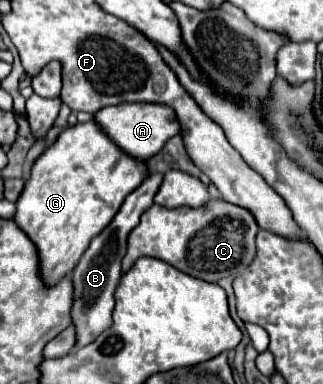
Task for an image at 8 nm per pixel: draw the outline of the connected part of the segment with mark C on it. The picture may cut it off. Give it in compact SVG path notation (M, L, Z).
M211 199L199 209L165 209L161 205L151 205L129 235L129 249L123 259L123 273L129 271L139 257L155 257L191 277L217 283L223 277L241 273L253 261L257 231L259 227L253 215L247 209L231 205L227 201Z

